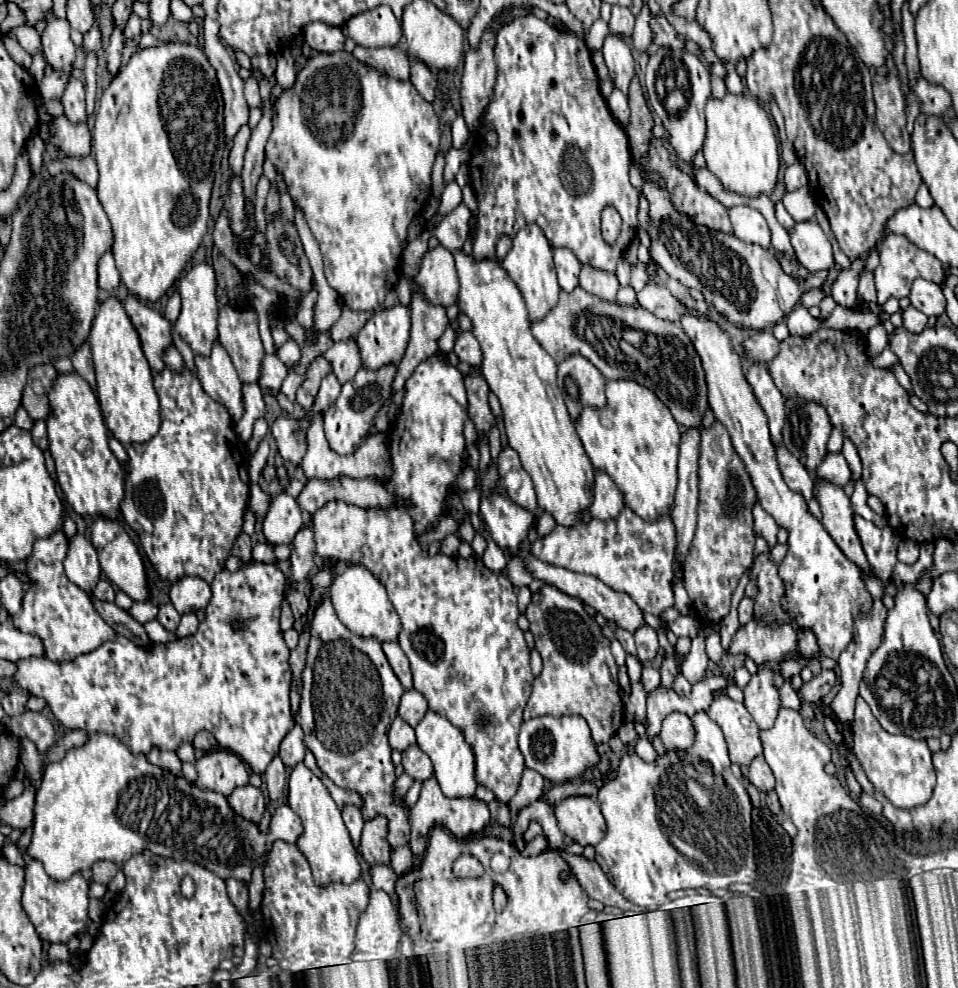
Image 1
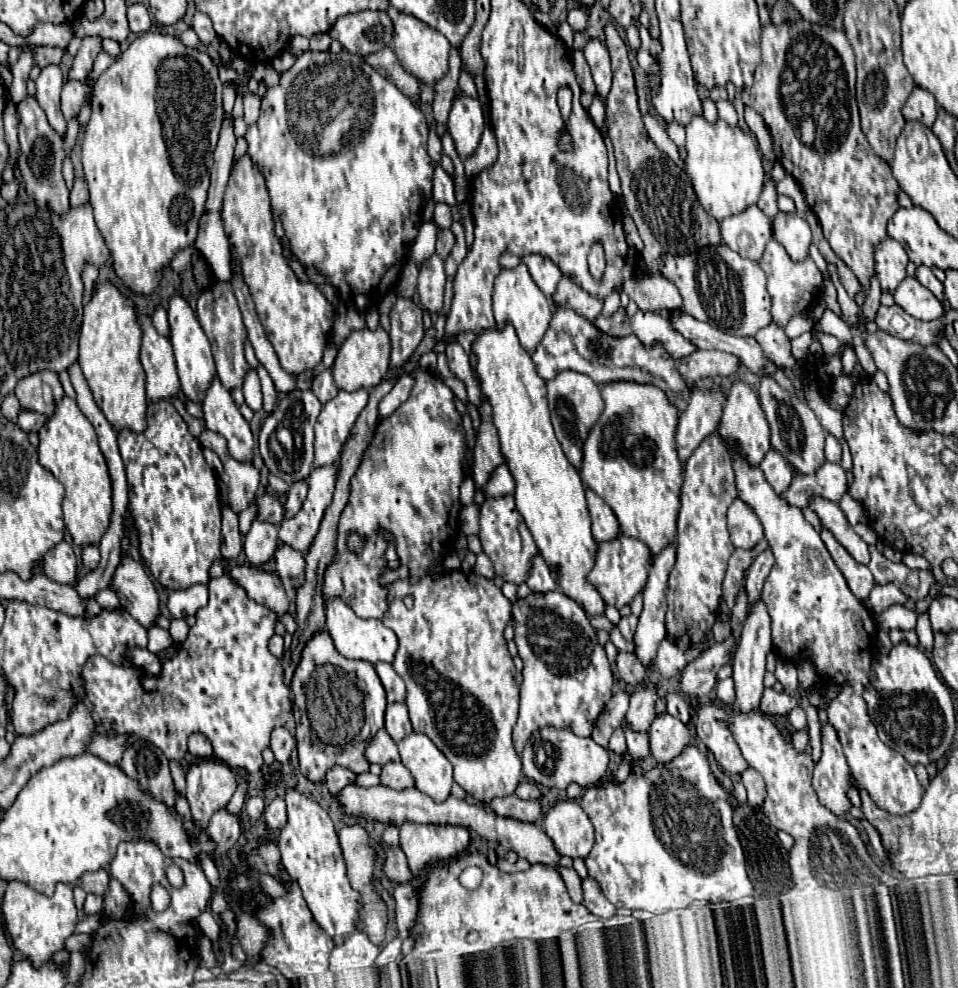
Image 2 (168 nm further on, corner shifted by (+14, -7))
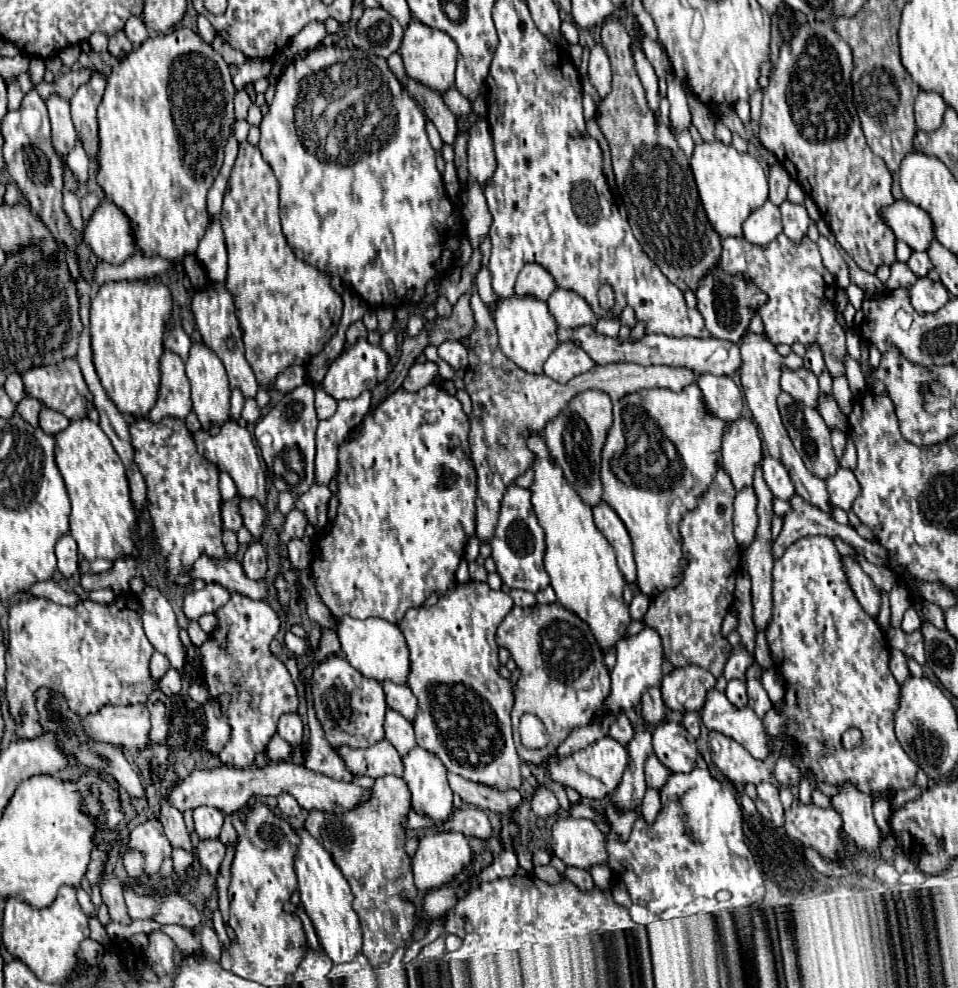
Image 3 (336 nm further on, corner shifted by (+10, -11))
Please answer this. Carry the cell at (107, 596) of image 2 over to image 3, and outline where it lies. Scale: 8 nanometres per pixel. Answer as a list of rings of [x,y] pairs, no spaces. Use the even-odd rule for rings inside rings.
[[[94,590],[90,592],[90,600],[98,604],[112,604],[116,600],[116,594],[112,590]]]

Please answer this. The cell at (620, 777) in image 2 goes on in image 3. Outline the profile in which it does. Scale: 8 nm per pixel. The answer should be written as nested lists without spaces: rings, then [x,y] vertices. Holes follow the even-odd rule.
[[[609,802],[605,808],[605,814],[611,823],[612,829],[620,836],[621,840],[628,840],[632,826],[637,818],[635,811],[629,811],[626,814],[617,814],[616,808],[612,802]]]

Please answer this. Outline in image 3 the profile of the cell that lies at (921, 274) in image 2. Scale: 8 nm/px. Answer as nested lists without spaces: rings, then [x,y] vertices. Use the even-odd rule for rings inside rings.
[[[912,252],[910,260],[908,260],[908,266],[910,266],[910,270],[912,270],[918,278],[926,276],[926,274],[932,270],[932,262],[930,262],[930,258],[928,258],[926,252]]]

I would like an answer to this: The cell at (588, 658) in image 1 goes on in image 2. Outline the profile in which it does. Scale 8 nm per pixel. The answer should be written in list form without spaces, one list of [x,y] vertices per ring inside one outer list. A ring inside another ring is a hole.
[[[562,592],[530,594],[512,606],[512,626],[524,662],[520,714],[514,726],[516,752],[520,754],[526,740],[544,726],[570,728],[578,736],[590,736],[592,722],[612,696],[612,670],[582,606]]]

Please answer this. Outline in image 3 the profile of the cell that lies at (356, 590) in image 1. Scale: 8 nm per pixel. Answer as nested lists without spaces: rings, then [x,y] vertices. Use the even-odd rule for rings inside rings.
[[[342,616],[338,620],[338,638],[340,638],[342,654],[346,656],[346,660],[356,670],[360,670],[366,678],[374,678],[378,682],[394,680],[396,684],[406,682],[406,672],[410,670],[408,648],[406,648],[406,640],[396,624],[390,624],[382,618],[356,620],[352,616]]]

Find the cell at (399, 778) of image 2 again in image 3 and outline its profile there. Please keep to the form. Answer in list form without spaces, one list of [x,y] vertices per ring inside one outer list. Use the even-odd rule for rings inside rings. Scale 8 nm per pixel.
[[[388,774],[388,776],[376,778],[370,800],[362,802],[358,808],[354,808],[338,818],[332,818],[332,814],[326,814],[326,812],[310,812],[306,818],[306,824],[304,824],[304,828],[334,856],[334,862],[338,864],[338,868],[342,870],[342,874],[346,876],[346,880],[354,892],[352,908],[360,918],[362,936],[364,936],[362,954],[370,960],[370,964],[374,968],[378,968],[382,962],[388,962],[392,958],[394,950],[410,938],[412,928],[416,924],[416,906],[412,904],[416,888],[412,882],[410,858],[404,852],[404,840],[406,840],[404,838],[404,818],[406,818],[406,812],[410,806],[412,806],[410,790],[408,790],[408,784],[404,782],[404,778]]]

